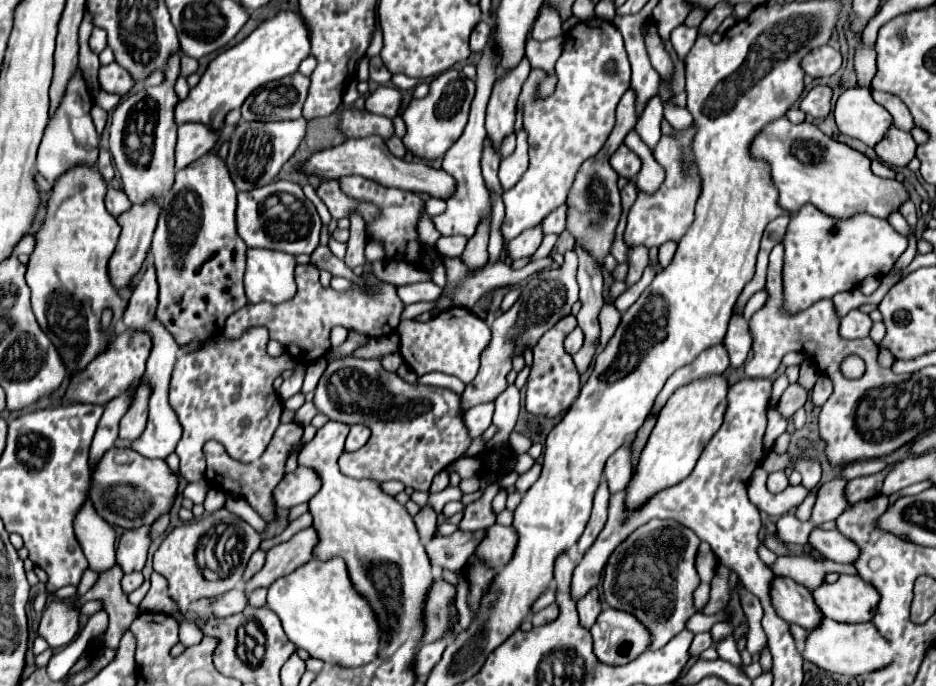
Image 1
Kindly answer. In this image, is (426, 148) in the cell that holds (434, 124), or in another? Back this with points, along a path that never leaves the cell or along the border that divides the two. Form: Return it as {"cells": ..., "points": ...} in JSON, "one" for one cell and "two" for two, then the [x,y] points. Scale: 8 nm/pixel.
{"cells":"one","points":[[437,142]]}

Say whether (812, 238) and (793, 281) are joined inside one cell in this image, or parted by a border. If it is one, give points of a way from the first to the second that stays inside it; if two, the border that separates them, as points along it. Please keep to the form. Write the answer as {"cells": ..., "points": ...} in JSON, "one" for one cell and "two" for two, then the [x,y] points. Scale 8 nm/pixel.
{"cells":"one","points":[[804,260]]}

